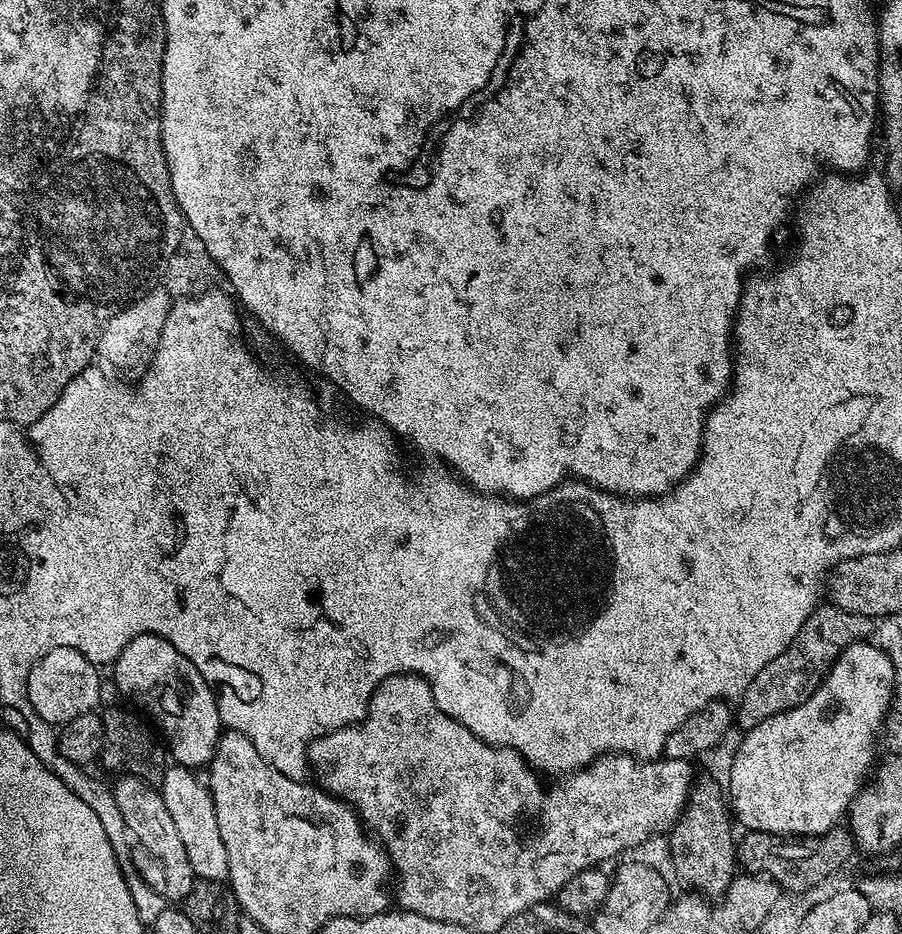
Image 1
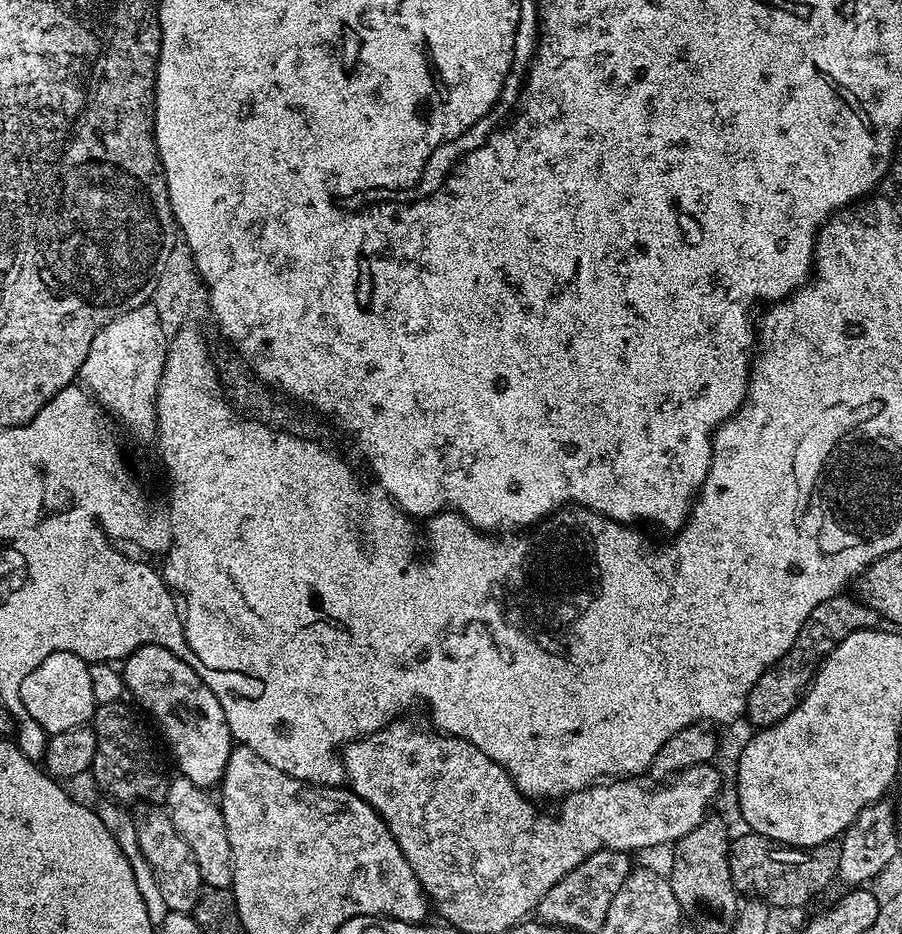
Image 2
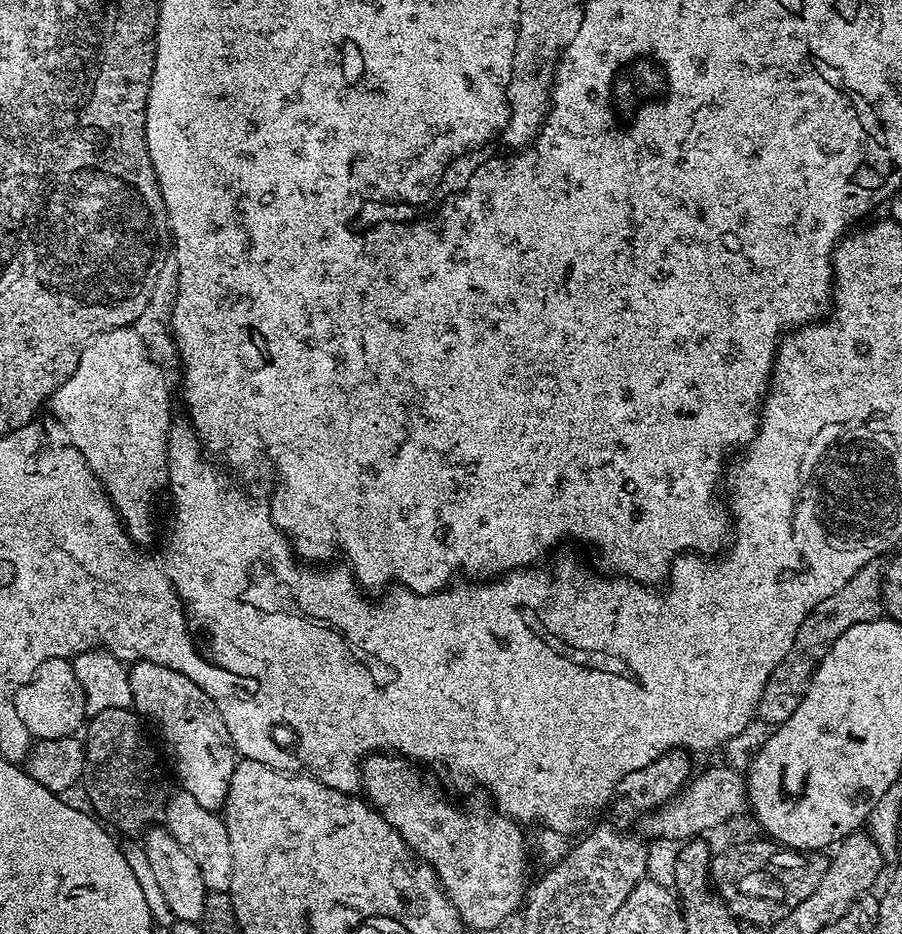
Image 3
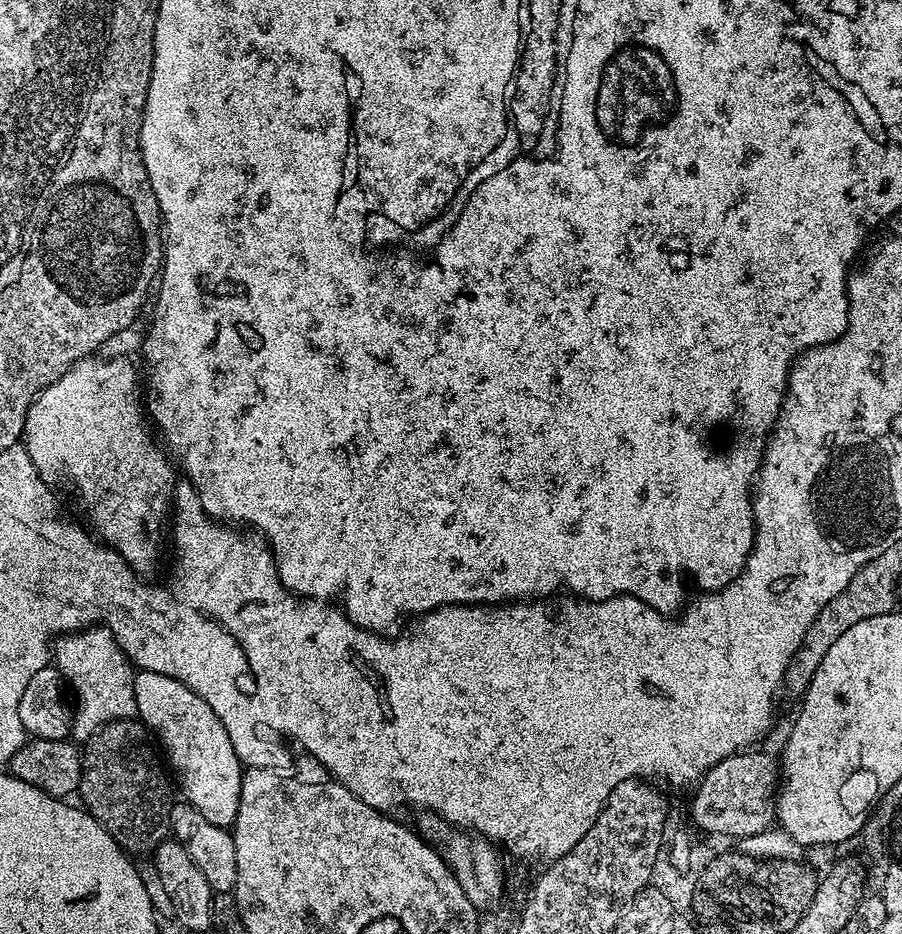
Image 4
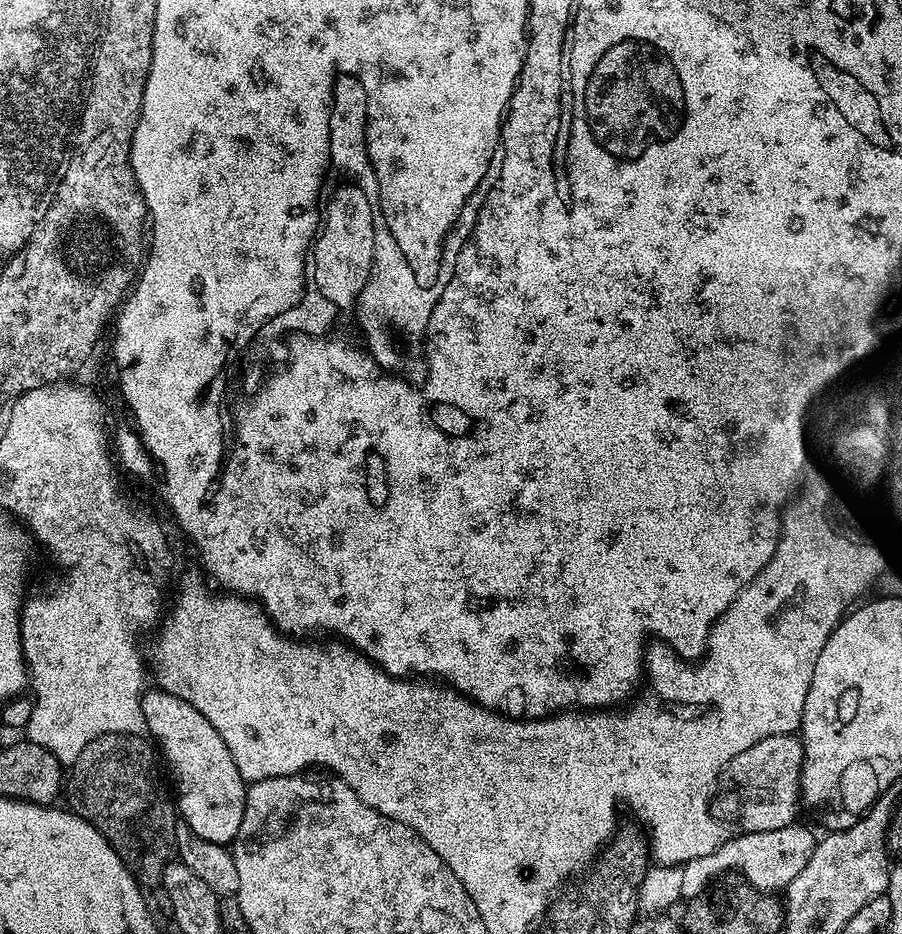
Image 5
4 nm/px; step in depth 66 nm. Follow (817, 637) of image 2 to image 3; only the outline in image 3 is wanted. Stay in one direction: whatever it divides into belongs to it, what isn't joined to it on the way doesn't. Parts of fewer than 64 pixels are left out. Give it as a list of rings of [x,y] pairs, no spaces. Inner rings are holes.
[[[873,562],[862,566],[862,570],[858,570],[858,574],[854,574],[854,578],[850,578],[850,582],[846,582],[846,586],[842,586],[842,590],[834,590],[834,594],[830,594],[830,598],[825,598],[823,602],[818,602],[818,606],[814,606],[808,621],[802,625],[796,635],[797,645],[802,647],[789,652],[788,657],[772,671],[762,690],[760,701],[756,707],[756,716],[759,719],[762,718],[766,723],[772,724],[768,726],[785,724],[790,718],[790,714],[794,714],[794,710],[798,710],[798,702],[803,696],[805,688],[808,687],[818,654],[828,652],[833,642],[842,634],[846,634],[846,630],[850,630],[850,626],[858,626],[862,622],[874,622],[885,615],[884,602],[881,599],[881,584],[884,576],[885,569],[879,563]]]

